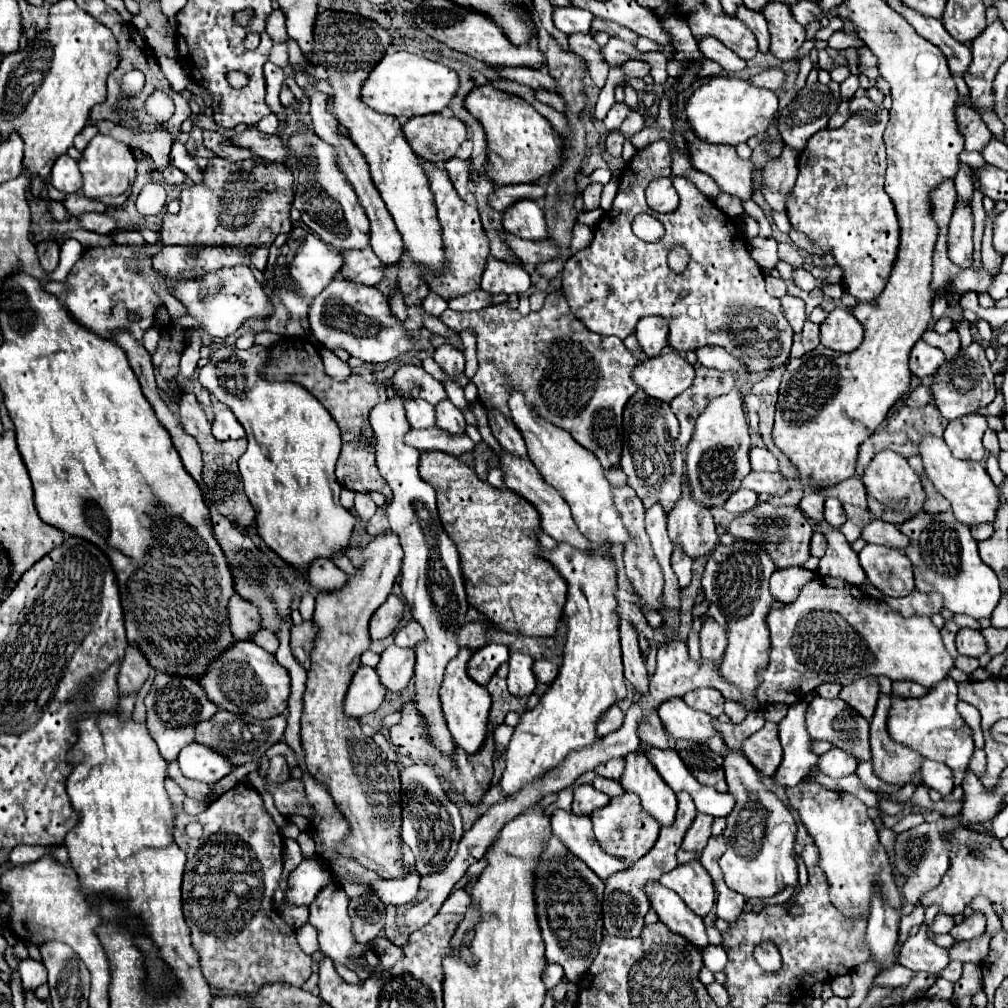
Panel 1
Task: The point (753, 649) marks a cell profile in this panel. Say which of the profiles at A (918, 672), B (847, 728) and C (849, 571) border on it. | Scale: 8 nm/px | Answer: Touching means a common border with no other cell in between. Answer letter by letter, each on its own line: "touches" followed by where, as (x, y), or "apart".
A: touches (768, 659)
B: apart
C: apart

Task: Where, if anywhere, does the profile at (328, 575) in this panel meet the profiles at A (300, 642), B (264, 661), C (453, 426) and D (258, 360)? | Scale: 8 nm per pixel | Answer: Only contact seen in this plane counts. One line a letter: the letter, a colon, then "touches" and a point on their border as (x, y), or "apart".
A: apart
B: apart
C: apart
D: touches (315, 560)

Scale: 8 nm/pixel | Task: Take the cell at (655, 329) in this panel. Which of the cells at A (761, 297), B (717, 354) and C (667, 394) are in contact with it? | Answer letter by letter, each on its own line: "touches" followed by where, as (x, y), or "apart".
A: touches (660, 318)
B: apart
C: touches (656, 355)

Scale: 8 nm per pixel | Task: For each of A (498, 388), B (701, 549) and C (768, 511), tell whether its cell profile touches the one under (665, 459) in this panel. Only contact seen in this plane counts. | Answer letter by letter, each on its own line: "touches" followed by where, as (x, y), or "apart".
A: touches (622, 426)
B: touches (680, 496)
C: apart

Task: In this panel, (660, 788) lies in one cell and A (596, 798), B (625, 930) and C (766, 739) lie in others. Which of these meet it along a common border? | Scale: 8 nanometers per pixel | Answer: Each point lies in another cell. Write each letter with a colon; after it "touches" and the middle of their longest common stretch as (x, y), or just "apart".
A: apart
B: touches (675, 812)
C: apart

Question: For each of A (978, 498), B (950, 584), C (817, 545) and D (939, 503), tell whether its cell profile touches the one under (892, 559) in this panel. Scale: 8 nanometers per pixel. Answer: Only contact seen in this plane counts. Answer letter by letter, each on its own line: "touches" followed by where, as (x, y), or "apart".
A: apart
B: touches (912, 568)
C: apart
D: apart

